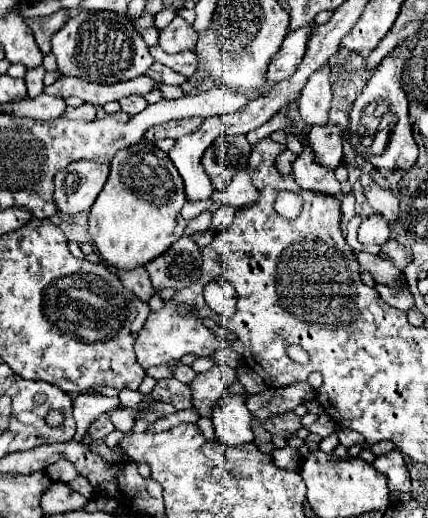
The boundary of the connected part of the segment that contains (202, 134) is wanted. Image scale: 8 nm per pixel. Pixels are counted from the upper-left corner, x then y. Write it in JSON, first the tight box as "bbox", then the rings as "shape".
{"bbox":[168,116,224,202],"shape":[[[220,116],[206,118],[204,124],[188,134],[182,136],[176,146],[168,152],[170,160],[178,168],[184,186],[186,186],[186,200],[188,202],[200,202],[200,200],[210,200],[212,196],[212,186],[210,180],[202,168],[202,152],[222,134],[224,124]]]}

